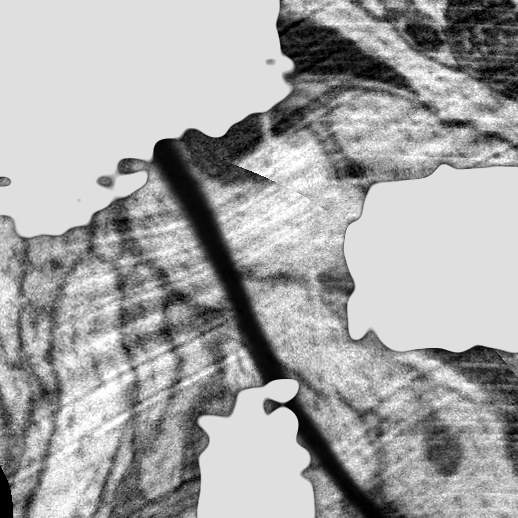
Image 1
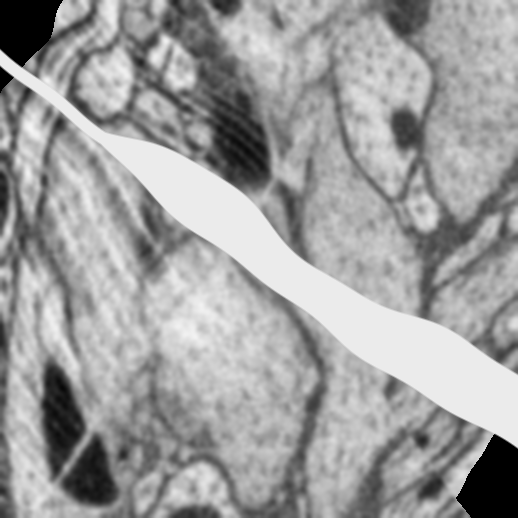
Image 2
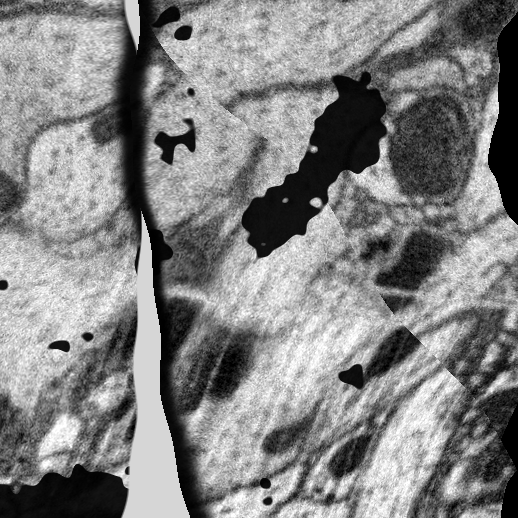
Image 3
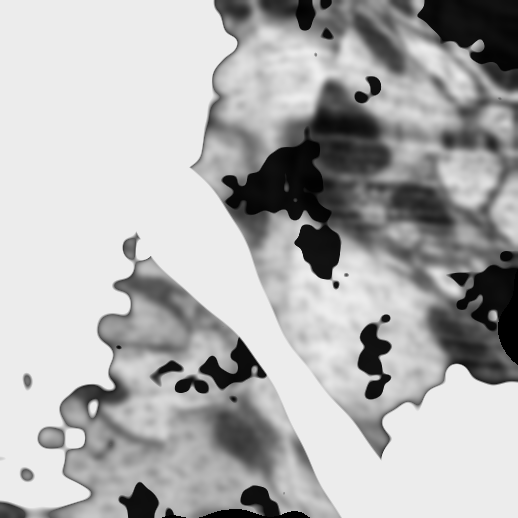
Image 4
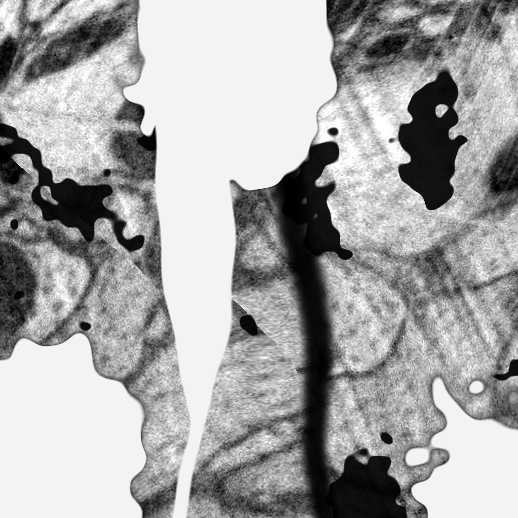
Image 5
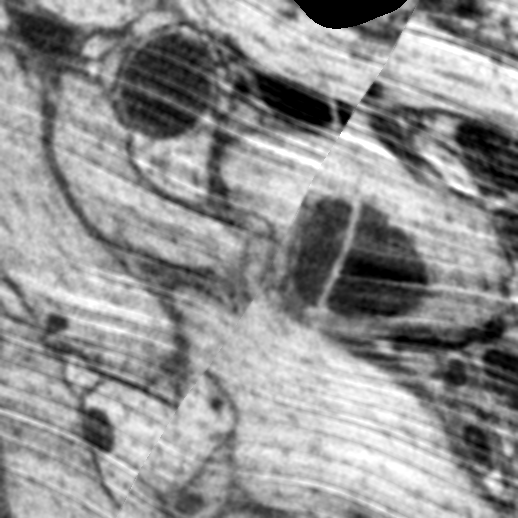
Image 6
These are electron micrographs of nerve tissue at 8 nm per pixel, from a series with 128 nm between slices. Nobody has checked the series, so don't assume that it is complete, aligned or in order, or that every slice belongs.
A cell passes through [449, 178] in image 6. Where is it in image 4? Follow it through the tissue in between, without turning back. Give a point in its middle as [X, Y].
[434, 56]

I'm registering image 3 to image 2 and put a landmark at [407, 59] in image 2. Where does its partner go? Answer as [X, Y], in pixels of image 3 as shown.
[41, 179]

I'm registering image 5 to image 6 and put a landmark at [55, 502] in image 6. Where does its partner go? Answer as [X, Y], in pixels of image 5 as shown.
[367, 443]

